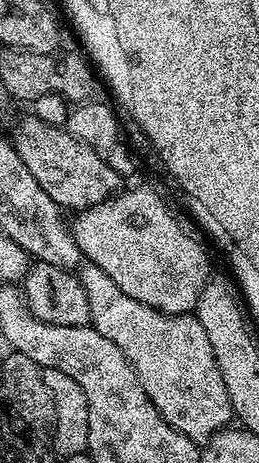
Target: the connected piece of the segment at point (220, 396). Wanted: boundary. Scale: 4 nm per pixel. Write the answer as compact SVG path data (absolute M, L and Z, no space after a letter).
M83 265L80 277L84 292L88 292L90 325L100 332L100 336L112 340L112 344L120 348L128 364L137 372L144 392L148 392L148 400L156 412L160 412L162 419L176 432L199 444L205 443L218 431L227 429L234 418L234 409L224 384L224 376L220 376L212 344L208 344L208 332L204 332L204 324L200 324L193 313L165 314L148 304L140 304L140 300L132 300L132 296L128 296L128 292L120 292L120 288L116 288L116 280L112 280L112 276L108 276L108 272L98 266Z

